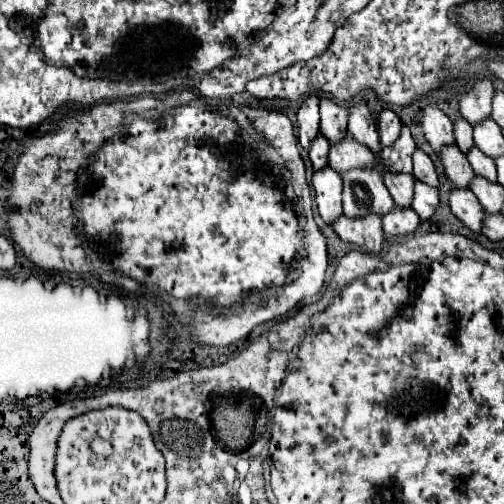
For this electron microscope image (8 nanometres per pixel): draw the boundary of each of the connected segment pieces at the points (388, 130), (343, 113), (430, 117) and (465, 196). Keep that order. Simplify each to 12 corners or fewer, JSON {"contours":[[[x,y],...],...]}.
{"contours":[[[384,109],[380,113],[380,141],[384,147],[400,137],[400,117]],[[320,99],[320,133],[334,145],[348,135],[348,109]],[[436,105],[422,115],[422,129],[430,147],[440,151],[456,137],[452,121]],[[450,189],[452,213],[480,235],[484,209],[470,189]]]}

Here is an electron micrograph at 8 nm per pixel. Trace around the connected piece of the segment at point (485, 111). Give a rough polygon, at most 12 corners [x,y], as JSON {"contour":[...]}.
{"contour":[[478,81],[460,101],[460,113],[478,125],[492,113],[494,87]]}

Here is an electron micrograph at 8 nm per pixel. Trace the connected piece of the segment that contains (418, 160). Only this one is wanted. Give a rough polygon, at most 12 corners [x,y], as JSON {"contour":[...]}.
{"contour":[[414,151],[414,179],[438,187],[432,159]]}

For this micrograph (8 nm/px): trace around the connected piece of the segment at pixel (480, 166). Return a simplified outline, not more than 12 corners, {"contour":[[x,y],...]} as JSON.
{"contour":[[472,147],[468,161],[476,175],[496,179],[496,165],[480,149]]}

